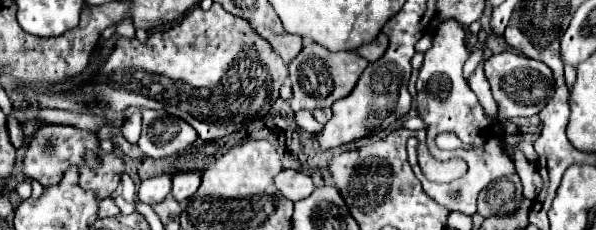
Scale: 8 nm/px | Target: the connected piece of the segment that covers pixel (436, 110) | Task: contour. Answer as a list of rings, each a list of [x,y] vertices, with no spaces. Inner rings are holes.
[[[447,19],[443,21],[435,33],[433,33],[433,45],[431,49],[425,53],[425,61],[423,67],[419,71],[419,79],[417,79],[417,109],[419,115],[427,121],[427,149],[431,153],[433,159],[437,161],[449,161],[453,157],[465,159],[467,163],[467,173],[455,181],[449,183],[433,183],[427,181],[425,175],[421,173],[419,161],[417,161],[417,139],[409,139],[407,141],[407,153],[409,153],[409,163],[417,175],[417,179],[423,183],[423,189],[429,197],[433,197],[437,203],[445,205],[451,211],[463,211],[463,213],[475,213],[475,201],[481,189],[485,189],[489,185],[489,177],[505,177],[513,173],[513,161],[507,157],[507,153],[503,151],[503,129],[499,125],[499,121],[489,119],[475,93],[469,89],[465,77],[463,77],[463,65],[469,57],[469,51],[465,47],[465,25],[461,25],[455,19]],[[439,133],[455,133],[463,145],[469,145],[469,149],[459,147],[453,151],[443,151],[437,147],[435,137]],[[451,193],[457,193],[459,197],[451,197]]]

